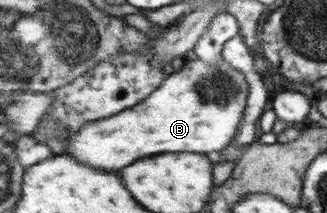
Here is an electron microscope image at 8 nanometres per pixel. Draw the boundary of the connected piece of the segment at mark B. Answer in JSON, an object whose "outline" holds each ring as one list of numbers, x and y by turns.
{"outline":[[200,59,180,63,180,68,168,75,160,88,135,107,98,122,88,122,71,136,66,154,99,170,118,171,138,159,162,153,224,151,238,135,248,95,250,83,246,74,224,59,222,64,204,63]]}

